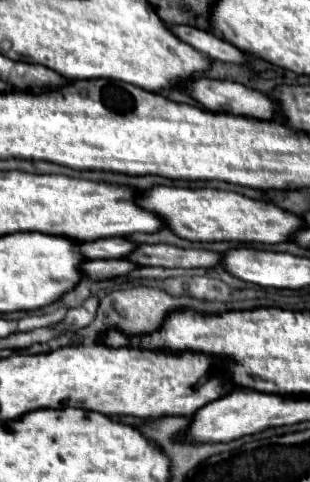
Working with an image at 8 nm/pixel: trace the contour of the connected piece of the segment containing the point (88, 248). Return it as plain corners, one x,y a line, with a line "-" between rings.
103,238
103,240
95,240
95,242
79,242
77,250
83,258
87,260
109,260
109,258
123,258
129,252
135,250
137,244
125,240
125,238

